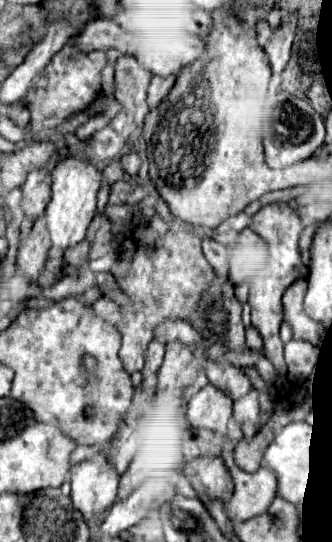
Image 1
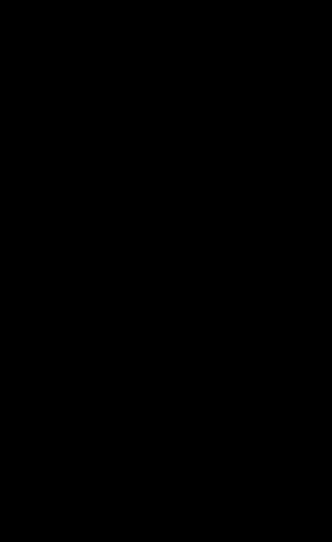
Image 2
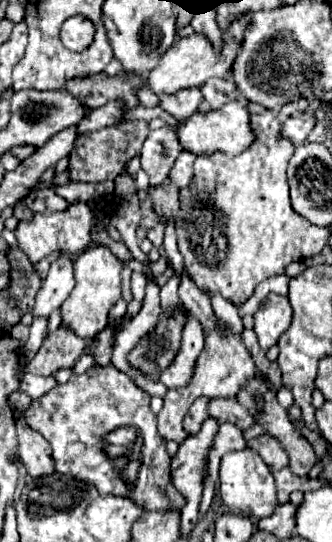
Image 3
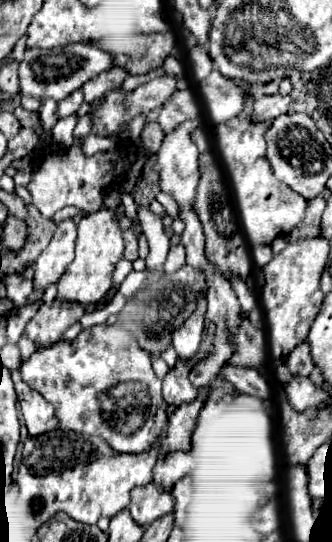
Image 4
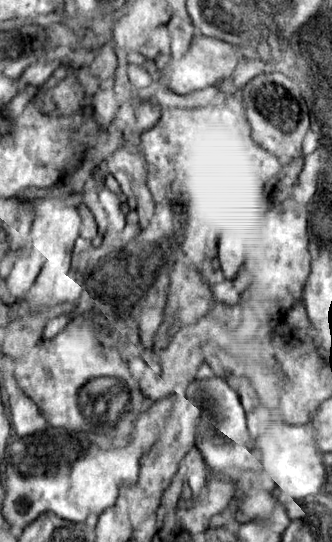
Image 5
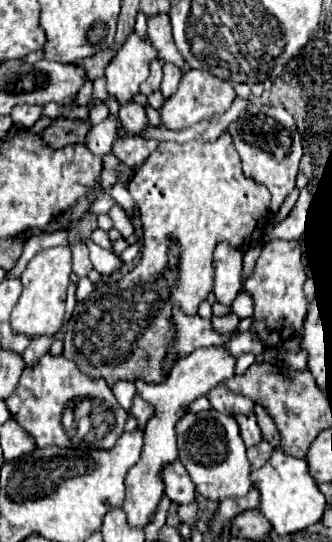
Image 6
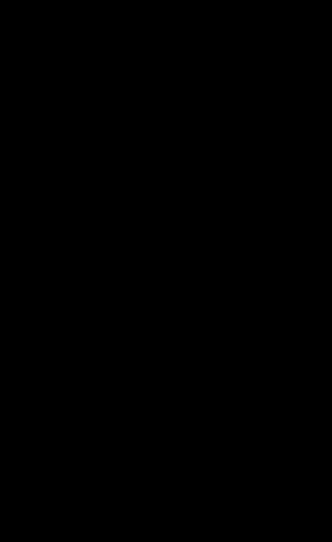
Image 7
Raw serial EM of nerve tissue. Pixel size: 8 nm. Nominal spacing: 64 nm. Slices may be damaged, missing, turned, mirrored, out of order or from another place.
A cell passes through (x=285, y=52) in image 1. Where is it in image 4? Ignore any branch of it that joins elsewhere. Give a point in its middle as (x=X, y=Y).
(x=268, y=108)

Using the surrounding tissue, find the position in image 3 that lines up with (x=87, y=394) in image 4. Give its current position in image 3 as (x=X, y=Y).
(x=84, y=436)

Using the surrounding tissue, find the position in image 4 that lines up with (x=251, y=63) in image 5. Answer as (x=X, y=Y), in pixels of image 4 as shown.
(x=271, y=102)

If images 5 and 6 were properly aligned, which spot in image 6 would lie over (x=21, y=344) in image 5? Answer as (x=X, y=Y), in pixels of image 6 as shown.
(x=4, y=366)

